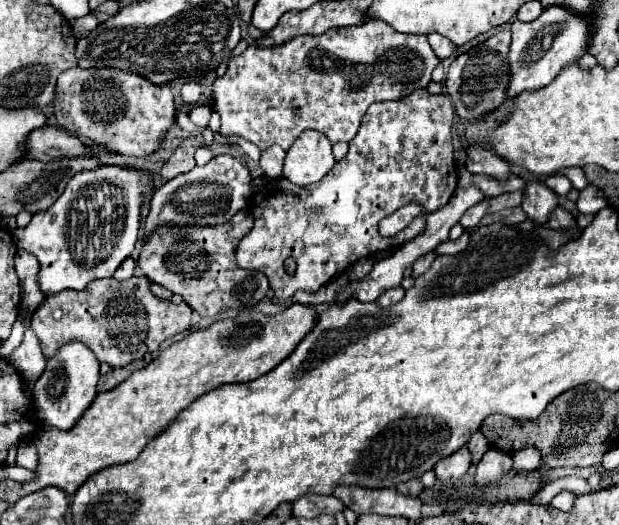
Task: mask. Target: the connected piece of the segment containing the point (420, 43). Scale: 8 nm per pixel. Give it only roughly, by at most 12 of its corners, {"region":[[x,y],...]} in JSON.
{"region":[[378,19],[250,45],[214,81],[222,137],[350,141],[432,81]]}

